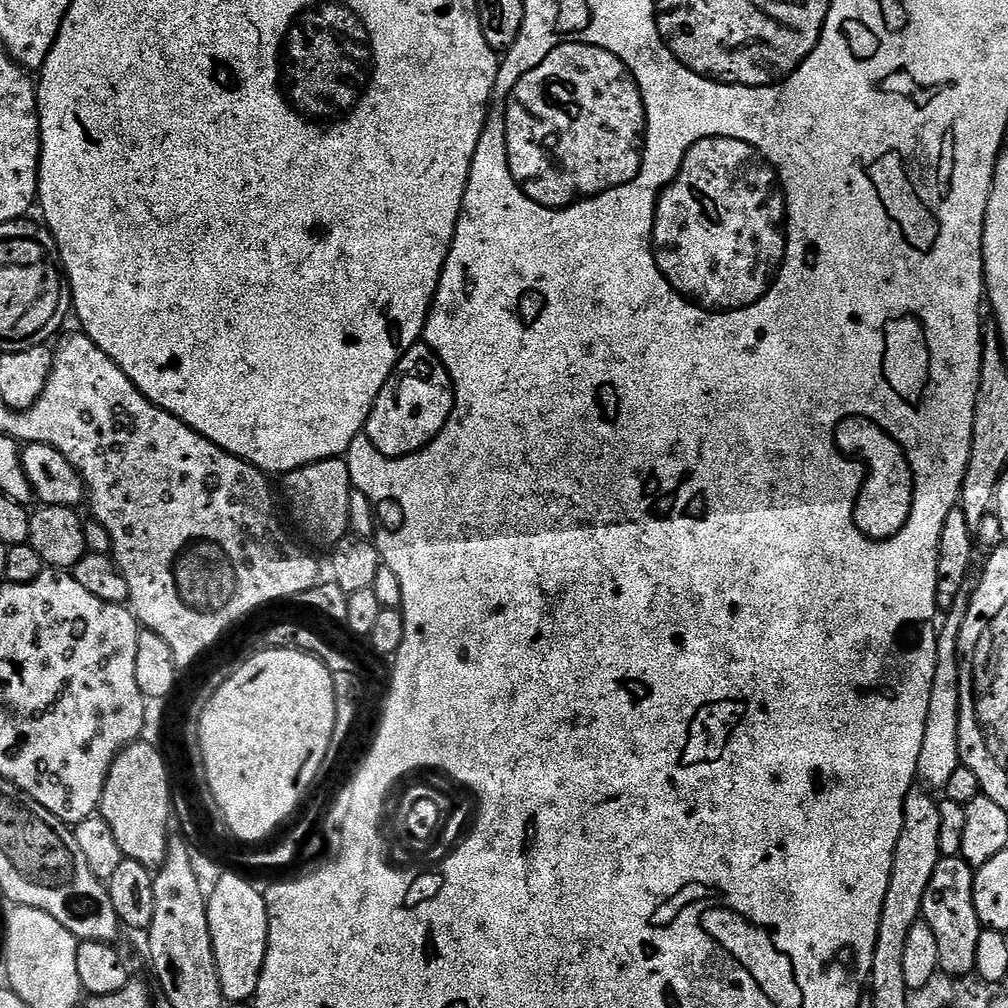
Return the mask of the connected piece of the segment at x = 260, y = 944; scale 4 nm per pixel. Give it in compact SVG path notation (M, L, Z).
M225 871L217 890L206 900L212 949L225 1001L251 1001L258 990L268 945L268 915L264 892L256 889L239 871Z

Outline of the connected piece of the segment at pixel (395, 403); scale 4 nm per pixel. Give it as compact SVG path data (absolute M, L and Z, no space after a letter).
M418 342L399 360L399 366L379 391L364 435L384 457L396 459L420 452L441 432L453 410L452 379L431 347Z

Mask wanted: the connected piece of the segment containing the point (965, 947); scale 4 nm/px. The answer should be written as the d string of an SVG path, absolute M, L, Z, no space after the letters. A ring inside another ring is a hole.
M946 856L940 859L934 870L934 878L926 890L923 923L934 930L940 951L940 971L953 977L969 975L976 966L976 950L982 925L972 901L974 869L963 856Z

